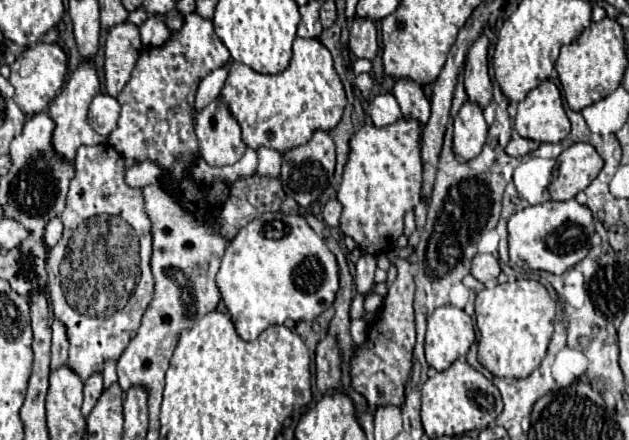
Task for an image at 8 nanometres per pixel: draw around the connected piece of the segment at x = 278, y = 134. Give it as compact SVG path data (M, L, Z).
M306 38L294 40L294 54L288 68L274 76L232 62L218 98L240 124L242 140L248 148L254 152L272 148L280 154L306 144L316 130L334 130L342 120L346 106L344 86L332 66L330 50L320 40Z

